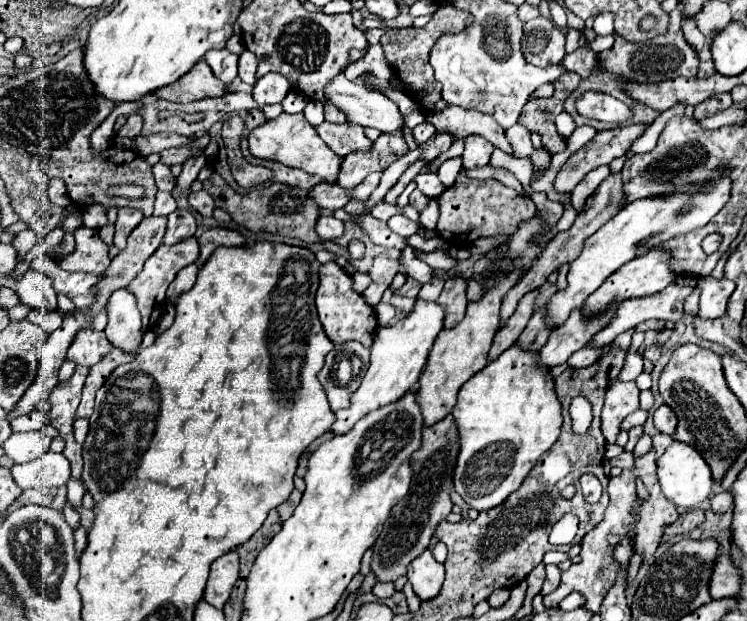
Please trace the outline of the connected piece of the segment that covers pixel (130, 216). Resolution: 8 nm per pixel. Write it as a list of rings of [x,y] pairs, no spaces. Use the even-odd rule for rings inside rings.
[[[120,208],[120,210],[118,210],[116,236],[114,236],[114,246],[116,246],[118,250],[124,250],[130,230],[134,230],[134,226],[138,226],[142,218],[144,218],[144,216],[142,216],[140,210],[132,210],[132,208]]]

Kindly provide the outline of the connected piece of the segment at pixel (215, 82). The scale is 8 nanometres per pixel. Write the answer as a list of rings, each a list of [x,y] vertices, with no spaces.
[[[200,60],[188,74],[184,74],[180,80],[176,80],[170,86],[164,86],[160,90],[156,90],[158,98],[170,100],[170,102],[180,102],[180,104],[188,104],[188,102],[196,102],[202,98],[214,98],[218,94],[228,94],[230,88],[224,86],[210,70],[210,66]]]

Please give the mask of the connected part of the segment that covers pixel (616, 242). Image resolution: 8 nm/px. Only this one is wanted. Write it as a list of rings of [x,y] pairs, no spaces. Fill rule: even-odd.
[[[722,176],[716,182],[710,182],[710,192],[698,192],[694,196],[690,194],[674,194],[670,198],[644,198],[636,200],[616,218],[608,220],[600,230],[596,230],[590,238],[586,238],[584,248],[580,256],[570,264],[568,272],[568,286],[564,290],[558,290],[552,294],[552,298],[546,302],[546,326],[556,328],[566,322],[572,310],[582,308],[586,298],[600,288],[600,284],[616,272],[622,264],[630,262],[636,256],[644,256],[650,246],[656,246],[660,242],[666,242],[674,238],[676,234],[686,234],[690,230],[706,226],[730,200],[730,178]]]

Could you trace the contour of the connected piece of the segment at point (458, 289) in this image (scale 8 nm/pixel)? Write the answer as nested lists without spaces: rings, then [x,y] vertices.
[[[460,276],[446,280],[446,286],[436,302],[440,302],[440,306],[444,306],[446,312],[444,328],[456,326],[464,318],[466,310],[466,280]]]

